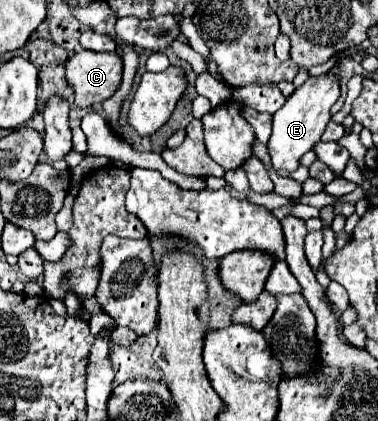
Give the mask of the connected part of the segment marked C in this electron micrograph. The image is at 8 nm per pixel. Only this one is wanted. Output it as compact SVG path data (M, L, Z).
M80 49L66 61L66 81L74 87L74 103L82 109L110 99L122 81L122 59L116 53L90 53Z

